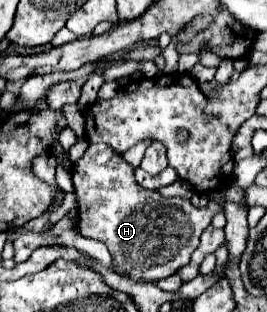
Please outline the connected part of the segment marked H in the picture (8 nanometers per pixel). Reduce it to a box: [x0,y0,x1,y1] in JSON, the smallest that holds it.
[71,143,223,283]

